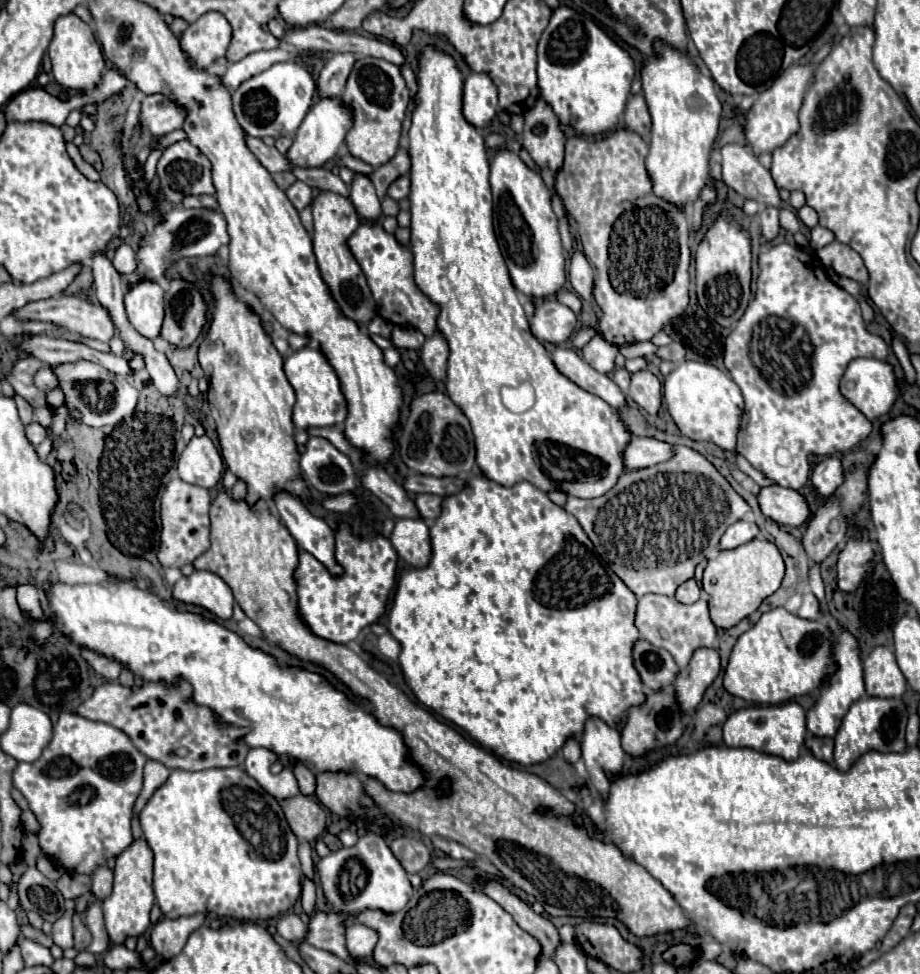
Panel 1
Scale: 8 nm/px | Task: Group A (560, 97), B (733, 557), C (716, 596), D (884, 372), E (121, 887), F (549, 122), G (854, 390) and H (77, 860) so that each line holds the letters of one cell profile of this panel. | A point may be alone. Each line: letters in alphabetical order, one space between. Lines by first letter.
A
B C
D G
E
F
H

